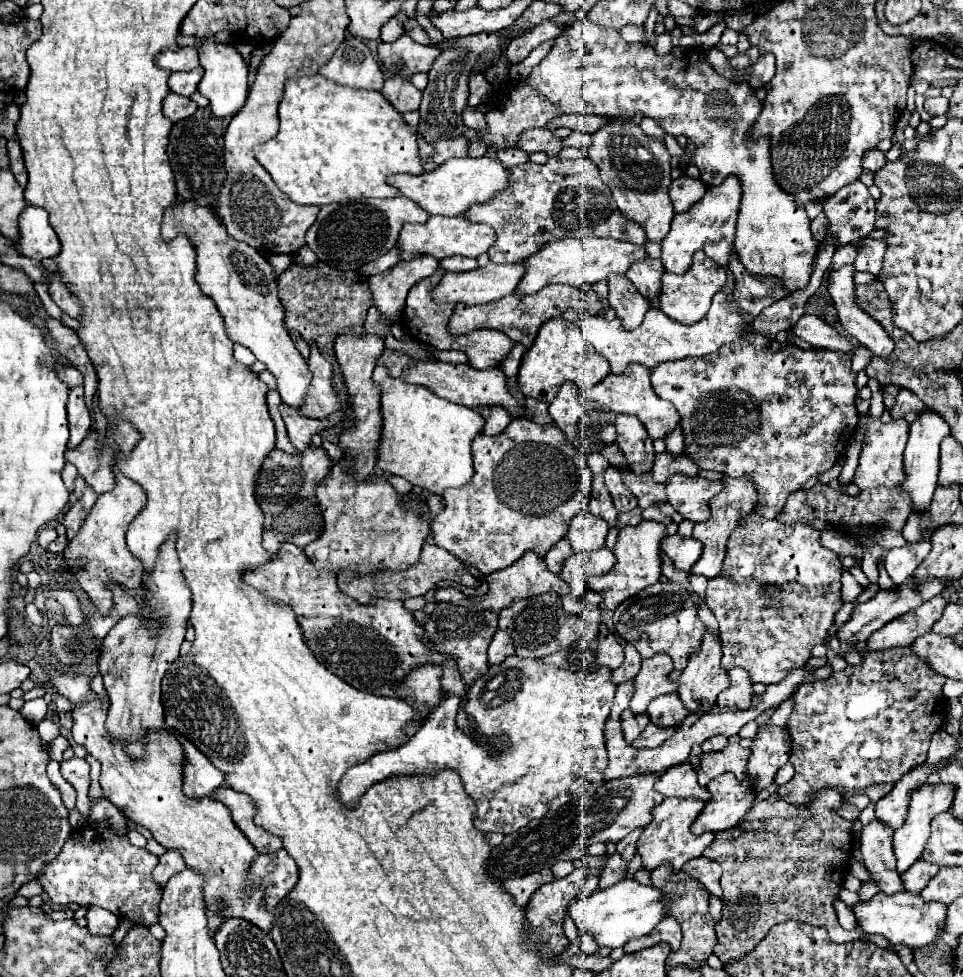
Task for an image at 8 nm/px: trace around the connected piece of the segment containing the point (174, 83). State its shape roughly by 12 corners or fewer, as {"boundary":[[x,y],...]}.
{"boundary":[[202,66],[172,72],[168,86],[180,96],[192,96],[204,76]]}

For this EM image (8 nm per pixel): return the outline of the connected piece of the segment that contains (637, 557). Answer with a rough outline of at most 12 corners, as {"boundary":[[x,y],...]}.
{"boundary":[[664,522],[626,526],[614,546],[614,590],[602,606],[614,610],[662,576]]}

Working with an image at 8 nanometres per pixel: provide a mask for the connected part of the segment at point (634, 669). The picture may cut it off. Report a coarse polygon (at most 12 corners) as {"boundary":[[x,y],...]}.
{"boundary":[[624,644],[624,662],[612,670],[612,682],[634,678],[640,670],[640,654]]}

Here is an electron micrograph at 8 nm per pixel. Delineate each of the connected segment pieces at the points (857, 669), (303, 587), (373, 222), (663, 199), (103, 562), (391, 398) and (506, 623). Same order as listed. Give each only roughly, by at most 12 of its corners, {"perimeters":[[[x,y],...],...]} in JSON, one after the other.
{"perimeters":[[[864,652],[794,694],[800,806],[894,784],[942,728],[944,676]],[[282,544],[244,582],[290,606],[316,658],[350,686],[396,696],[426,664],[466,684],[400,600],[370,604]],[[410,198],[326,204],[308,248],[336,270],[386,254],[404,222]],[[610,122],[584,150],[650,242],[670,230],[670,154]],[[118,468],[114,490],[98,496],[64,558],[86,558],[80,588],[100,612],[106,582],[138,588],[142,564],[124,532],[146,492]],[[374,368],[378,466],[434,494],[470,482],[484,418]],[[558,594],[500,612],[516,654],[542,658],[594,640],[600,614],[564,612]]]}

